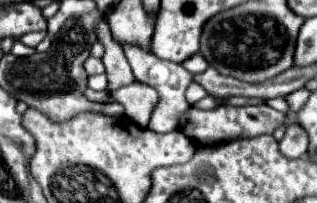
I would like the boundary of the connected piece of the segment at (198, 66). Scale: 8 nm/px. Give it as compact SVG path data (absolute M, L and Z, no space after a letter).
M196 53L194 57L188 57L186 61L182 61L180 63L186 71L190 71L190 73L202 73L202 71L206 71L206 67L208 67L208 61L202 57L202 53Z

